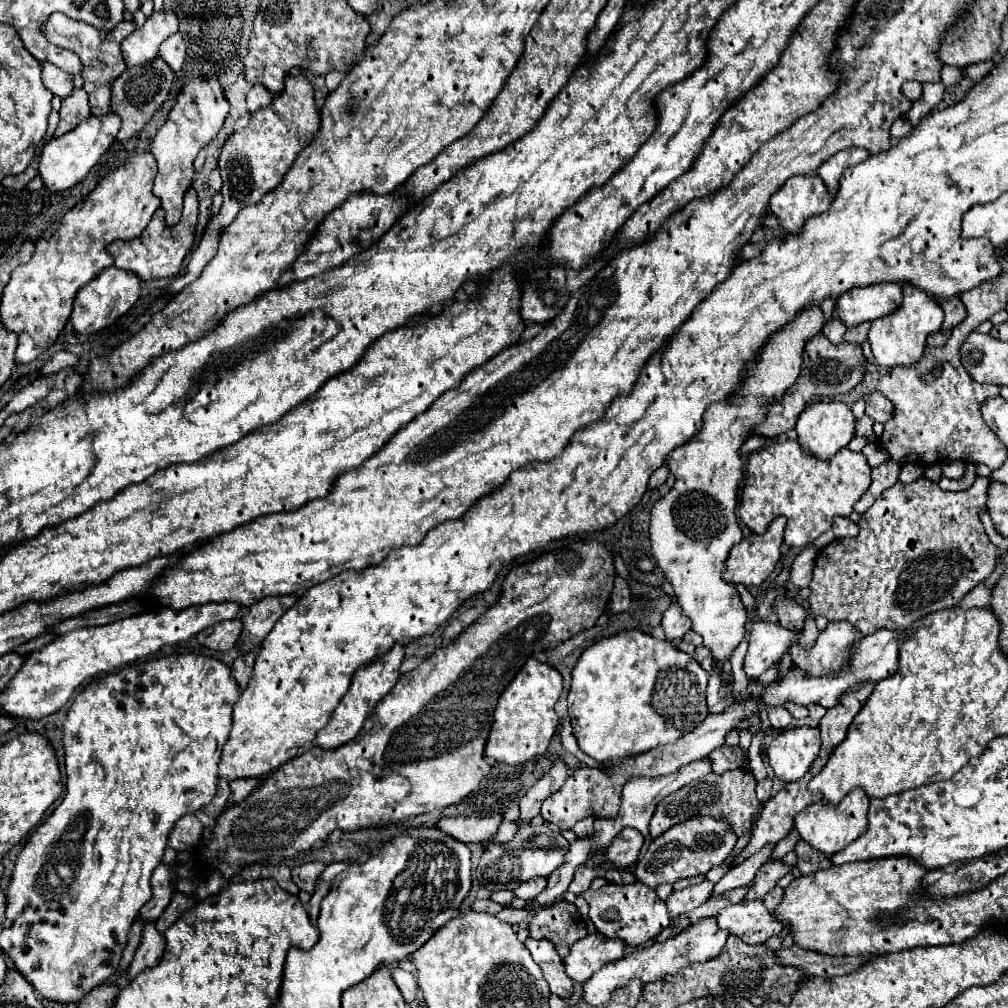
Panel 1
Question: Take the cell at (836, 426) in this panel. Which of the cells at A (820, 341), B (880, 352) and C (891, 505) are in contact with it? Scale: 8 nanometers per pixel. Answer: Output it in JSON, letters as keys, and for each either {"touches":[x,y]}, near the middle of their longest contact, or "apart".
{"A":{"touches":[810,404]},"B":"apart","C":"apart"}

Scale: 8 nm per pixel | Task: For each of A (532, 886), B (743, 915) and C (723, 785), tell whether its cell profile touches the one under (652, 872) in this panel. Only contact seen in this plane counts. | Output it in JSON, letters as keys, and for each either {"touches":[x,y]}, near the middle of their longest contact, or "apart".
{"A":"apart","B":"apart","C":{"touches":[700,816]}}

